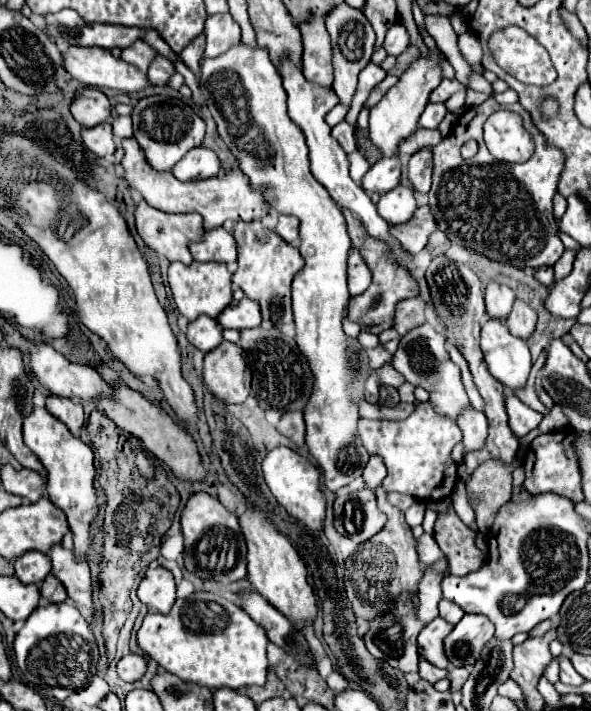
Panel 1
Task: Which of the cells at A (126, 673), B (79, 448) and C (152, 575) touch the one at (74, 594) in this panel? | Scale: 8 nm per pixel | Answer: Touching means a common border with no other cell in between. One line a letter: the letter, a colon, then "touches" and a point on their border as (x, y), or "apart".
A: apart
B: touches (78, 557)
C: apart

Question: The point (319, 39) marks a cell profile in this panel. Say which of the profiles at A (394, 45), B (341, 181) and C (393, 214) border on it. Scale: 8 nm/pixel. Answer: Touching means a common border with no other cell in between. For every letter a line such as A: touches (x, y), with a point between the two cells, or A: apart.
A: apart
B: touches (311, 81)
C: apart

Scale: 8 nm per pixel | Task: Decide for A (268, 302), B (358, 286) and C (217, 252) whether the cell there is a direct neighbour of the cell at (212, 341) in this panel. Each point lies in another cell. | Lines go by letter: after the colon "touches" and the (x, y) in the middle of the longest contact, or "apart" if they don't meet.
A: apart
B: apart
C: apart

